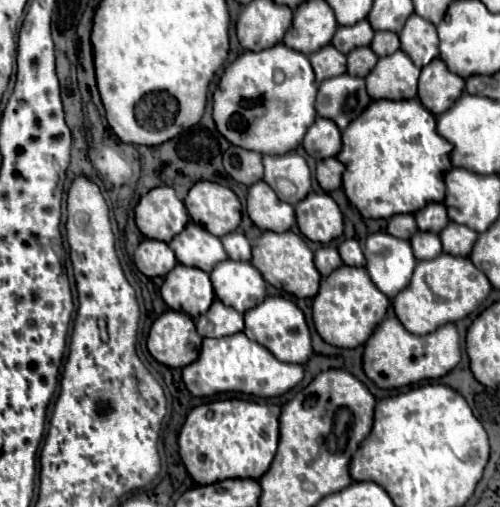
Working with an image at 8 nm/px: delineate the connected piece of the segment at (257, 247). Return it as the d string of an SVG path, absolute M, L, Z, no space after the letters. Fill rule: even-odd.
M264 231L254 243L252 243L252 261L250 261L262 277L276 289L286 291L294 297L314 297L320 287L320 273L314 265L314 255L310 247L304 243L300 235L294 231L286 233L274 233Z

